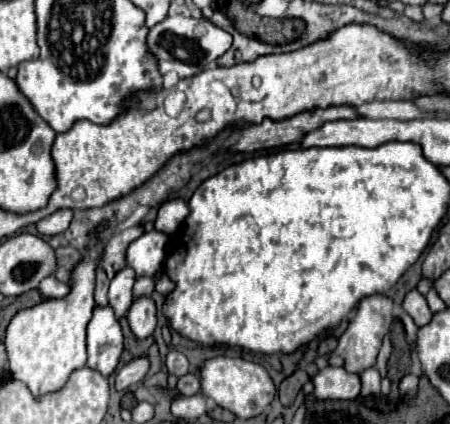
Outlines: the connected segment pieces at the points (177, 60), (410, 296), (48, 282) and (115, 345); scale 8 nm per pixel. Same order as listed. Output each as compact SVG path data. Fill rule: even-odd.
M167 17L165 21L157 23L147 33L147 49L157 59L159 73L165 75L169 71L177 71L179 77L191 77L199 73L203 67L211 65L231 47L231 35L207 19L193 19L193 17Z
M413 289L413 291L407 293L407 297L403 301L403 309L413 317L413 321L419 327L425 325L425 323L429 323L429 319L431 319L431 311L427 307L427 301L425 301L425 297L417 289Z
M45 277L45 281L41 281L41 285L37 289L43 297L63 297L65 293L69 293L69 287L65 283L57 281L55 277Z
M95 307L93 317L87 325L87 367L109 377L123 351L121 325L113 315L111 307Z

